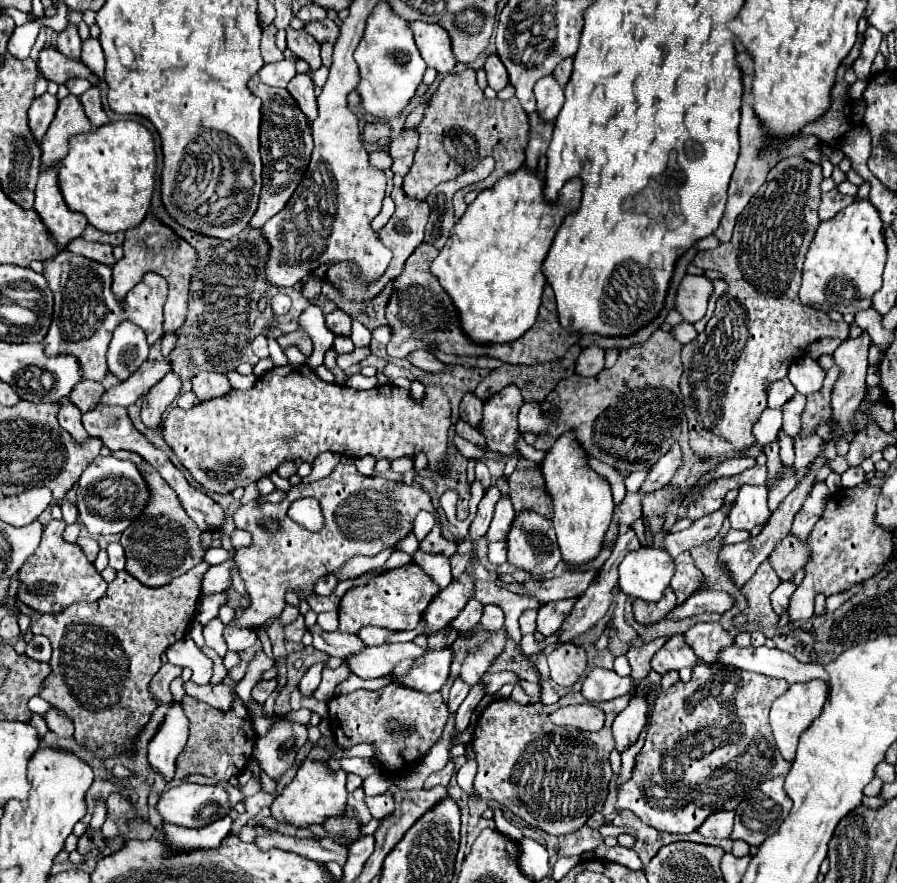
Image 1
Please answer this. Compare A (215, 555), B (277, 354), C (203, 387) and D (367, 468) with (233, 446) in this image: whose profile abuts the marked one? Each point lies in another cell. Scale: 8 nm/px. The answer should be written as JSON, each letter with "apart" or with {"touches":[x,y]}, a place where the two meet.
{"A":"apart","B":{"touches":[280,366]},"C":{"touches":[215,397]},"D":{"touches":[367,455]}}

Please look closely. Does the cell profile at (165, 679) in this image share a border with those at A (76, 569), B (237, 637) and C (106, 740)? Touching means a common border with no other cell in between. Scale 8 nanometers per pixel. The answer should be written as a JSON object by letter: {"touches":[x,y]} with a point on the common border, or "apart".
{"A":"apart","B":"apart","C":{"touches":[150,683]}}

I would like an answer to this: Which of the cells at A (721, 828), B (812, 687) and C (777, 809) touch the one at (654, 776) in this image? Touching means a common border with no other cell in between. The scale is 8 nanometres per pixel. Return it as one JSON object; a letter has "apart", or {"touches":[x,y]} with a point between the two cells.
{"A":{"touches":[713,813]},"B":{"touches":[772,729]},"C":{"touches":[756,787]}}

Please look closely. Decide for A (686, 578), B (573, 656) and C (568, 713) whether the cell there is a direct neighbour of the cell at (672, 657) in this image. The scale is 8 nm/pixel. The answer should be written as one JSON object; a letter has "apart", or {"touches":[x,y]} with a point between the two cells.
{"A":"apart","B":"apart","C":"apart"}

